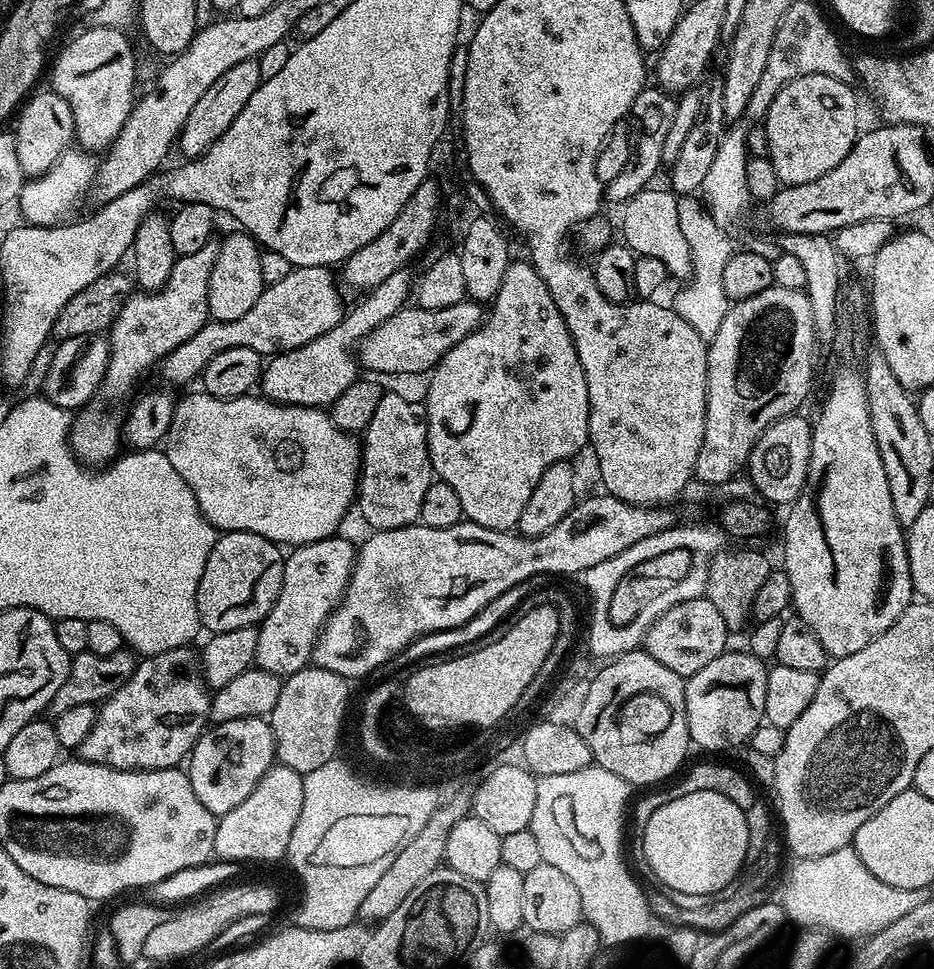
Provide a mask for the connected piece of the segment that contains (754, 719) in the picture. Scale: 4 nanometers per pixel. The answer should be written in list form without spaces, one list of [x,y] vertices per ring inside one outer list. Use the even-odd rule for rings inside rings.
[[[725,650],[698,674],[687,677],[684,686],[687,735],[700,748],[716,752],[719,748],[732,748],[751,741],[754,730],[764,720],[766,706],[766,678],[768,668],[747,650]]]

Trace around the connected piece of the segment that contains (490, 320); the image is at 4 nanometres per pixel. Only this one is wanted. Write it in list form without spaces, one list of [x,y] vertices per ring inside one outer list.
[[[513,259],[508,263],[506,274],[502,274],[502,286],[498,290],[496,299],[491,301],[483,322],[473,332],[466,334],[466,338],[462,338],[458,346],[454,346],[436,363],[427,380],[428,453],[432,470],[435,479],[446,482],[446,486],[452,487],[454,494],[458,494],[458,502],[462,502],[465,521],[499,532],[515,529],[522,518],[522,510],[526,510],[526,502],[530,502],[530,494],[534,494],[534,486],[538,486],[538,478],[542,478],[542,474],[546,474],[546,470],[554,462],[571,461],[572,456],[578,455],[583,448],[585,451],[588,444],[586,374],[582,370],[578,350],[566,330],[566,322],[558,306],[554,306],[554,298],[550,298],[550,290],[546,290],[546,282],[542,282],[538,270],[534,270],[534,266],[527,259]]]

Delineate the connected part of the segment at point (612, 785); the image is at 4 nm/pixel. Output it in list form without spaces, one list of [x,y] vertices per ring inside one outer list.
[[[589,766],[582,770],[574,770],[574,774],[550,774],[549,776],[539,777],[536,781],[538,786],[538,799],[534,801],[534,818],[531,822],[531,830],[534,838],[538,838],[538,847],[542,849],[542,858],[545,864],[550,866],[558,866],[558,870],[562,870],[562,874],[566,874],[566,878],[570,878],[570,882],[574,882],[574,886],[578,886],[578,892],[584,892],[584,884],[588,884],[588,872],[592,872],[592,868],[596,868],[596,860],[612,860],[612,864],[616,864],[616,836],[626,836],[626,826],[624,826],[624,811],[629,811],[630,800],[628,804],[628,792],[630,786],[618,774],[614,774],[610,770],[599,766]]]

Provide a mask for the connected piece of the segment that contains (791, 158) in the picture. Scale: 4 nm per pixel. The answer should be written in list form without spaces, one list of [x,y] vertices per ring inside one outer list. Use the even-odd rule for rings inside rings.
[[[810,74],[802,78],[794,78],[794,82],[782,86],[782,90],[776,95],[774,102],[770,104],[770,110],[764,115],[762,121],[762,131],[768,139],[767,158],[773,164],[774,171],[781,185],[814,182],[814,178],[822,178],[822,174],[830,174],[830,170],[834,170],[834,166],[838,166],[838,162],[842,162],[842,158],[846,158],[846,154],[850,154],[850,150],[856,145],[857,135],[862,128],[862,125],[860,125],[860,112],[856,109],[856,96],[852,93],[852,86],[851,83],[843,80],[831,80],[826,74]]]

